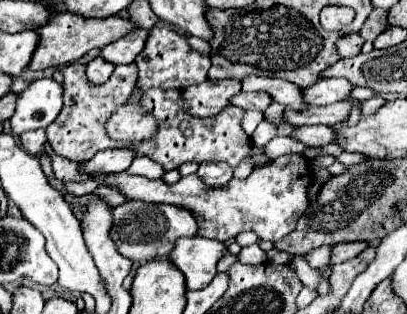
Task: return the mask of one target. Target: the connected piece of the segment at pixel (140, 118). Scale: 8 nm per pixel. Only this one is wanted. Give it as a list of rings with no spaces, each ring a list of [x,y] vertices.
[[[136,101],[124,103],[106,123],[108,135],[116,141],[136,143],[150,139],[156,133],[156,119],[152,119]]]

